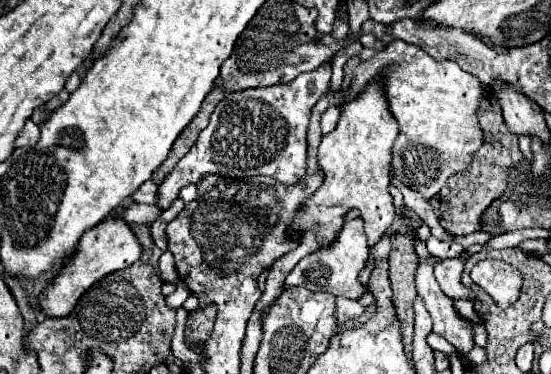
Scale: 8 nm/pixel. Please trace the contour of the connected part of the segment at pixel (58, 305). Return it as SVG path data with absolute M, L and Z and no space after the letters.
M117 215L105 219L95 229L89 229L83 233L81 241L77 243L77 253L73 253L73 261L65 261L65 265L61 267L61 271L57 273L53 283L43 289L43 293L39 295L41 313L45 317L53 317L53 319L67 317L73 311L79 297L93 283L97 283L101 277L109 275L113 271L129 267L137 259L141 259L141 245L137 241L137 237L133 235L133 231L127 227L127 223Z

